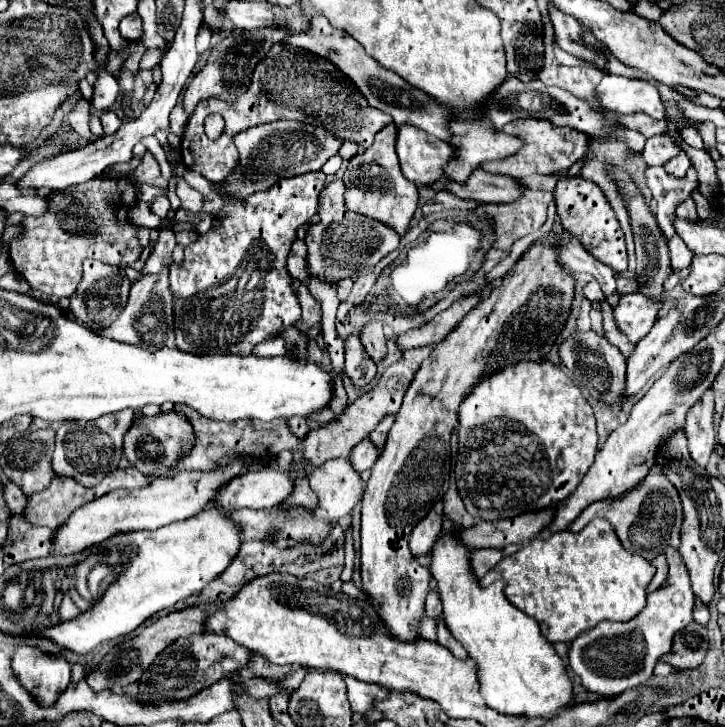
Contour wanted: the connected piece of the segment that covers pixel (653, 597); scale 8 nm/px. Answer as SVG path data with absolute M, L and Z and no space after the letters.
M675 548L665 552L669 562L669 588L659 588L647 596L645 608L627 622L603 622L591 632L575 638L569 648L569 662L581 684L595 694L621 694L647 682L657 660L669 652L677 630L685 628L693 616L695 596L691 592L687 568Z

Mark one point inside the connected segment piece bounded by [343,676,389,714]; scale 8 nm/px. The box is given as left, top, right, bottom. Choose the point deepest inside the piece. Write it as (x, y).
(361, 695)

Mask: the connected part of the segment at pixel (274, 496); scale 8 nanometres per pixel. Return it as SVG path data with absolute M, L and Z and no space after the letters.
M273 468L249 470L243 476L237 476L223 488L217 498L217 504L225 510L239 508L273 508L285 502L293 494L293 480L287 472Z

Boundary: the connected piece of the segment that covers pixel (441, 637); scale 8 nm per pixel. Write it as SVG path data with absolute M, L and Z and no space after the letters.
M439 622L439 626L437 626L437 640L439 640L439 644L443 644L455 658L459 658L459 660L467 660L467 652L465 652L465 648L447 632L447 628L445 628L445 624L443 622Z

